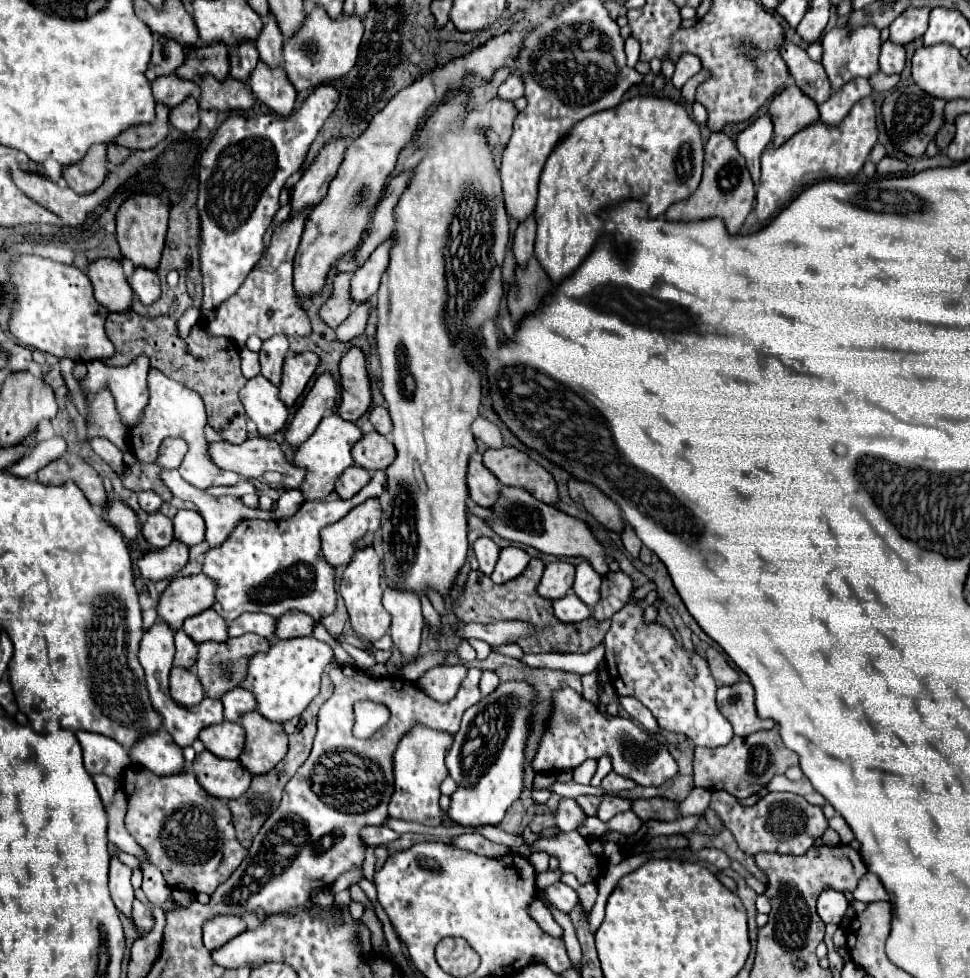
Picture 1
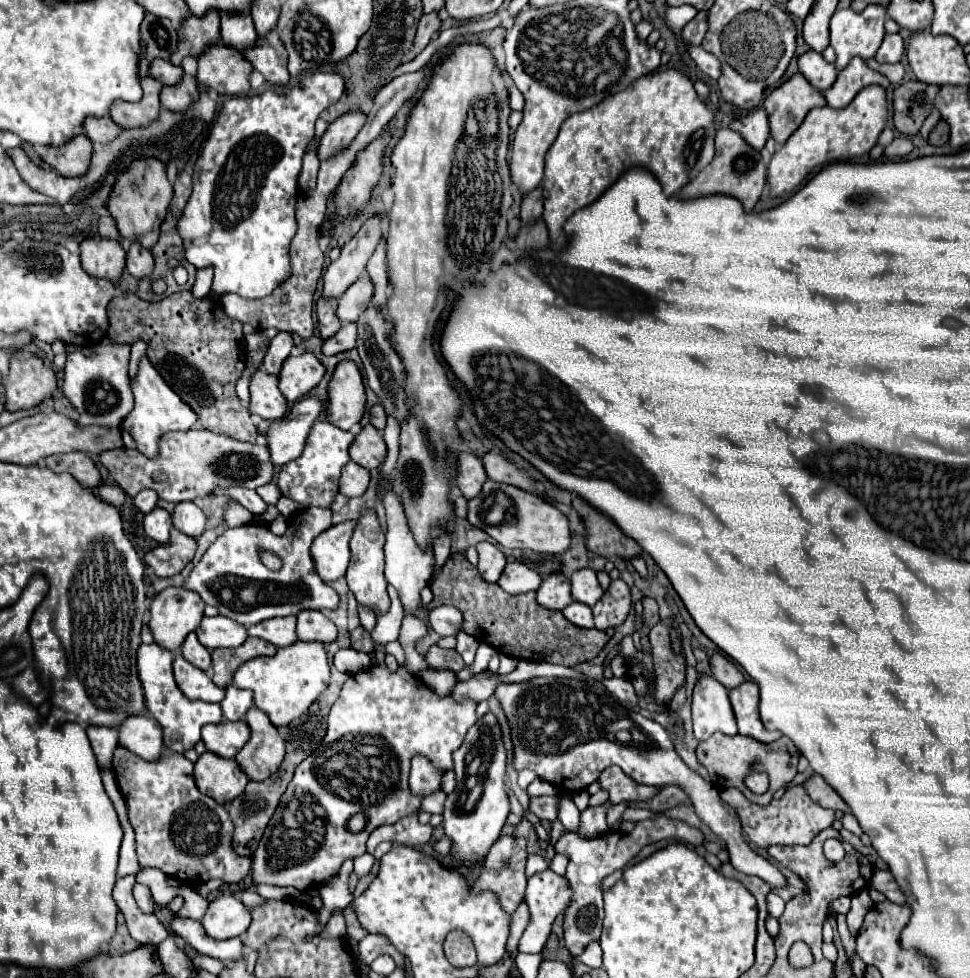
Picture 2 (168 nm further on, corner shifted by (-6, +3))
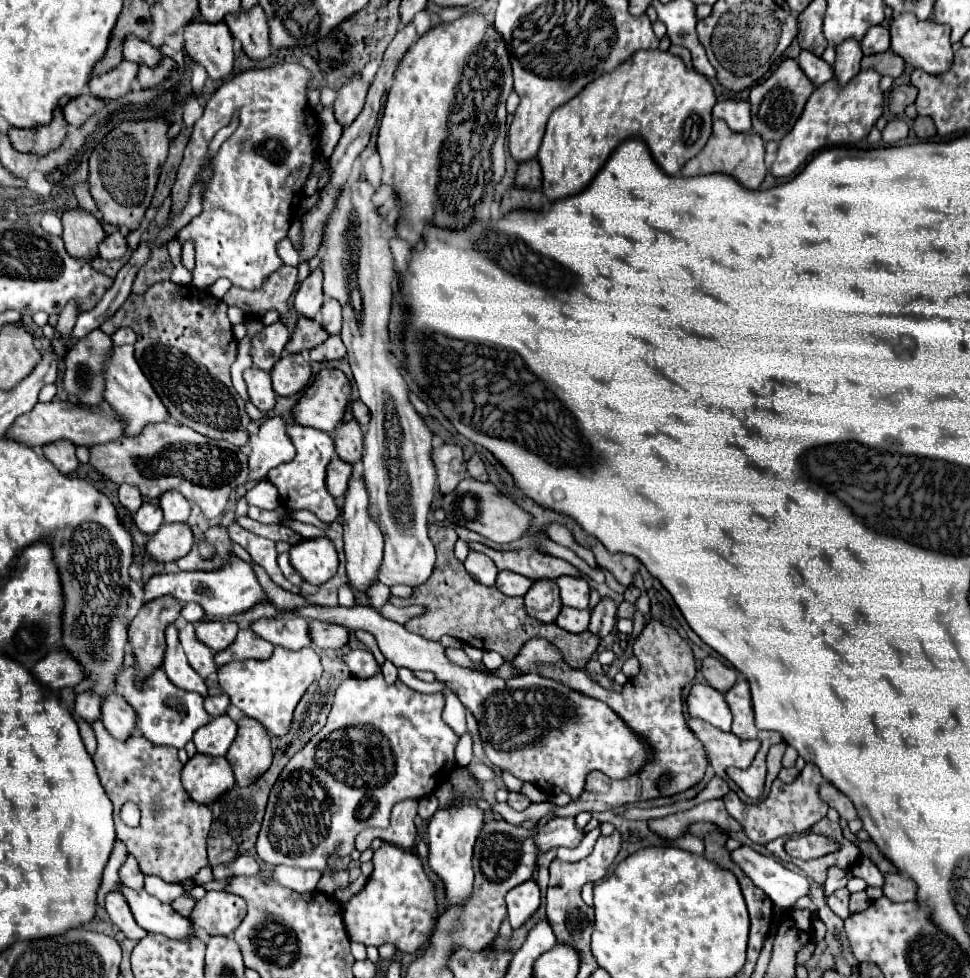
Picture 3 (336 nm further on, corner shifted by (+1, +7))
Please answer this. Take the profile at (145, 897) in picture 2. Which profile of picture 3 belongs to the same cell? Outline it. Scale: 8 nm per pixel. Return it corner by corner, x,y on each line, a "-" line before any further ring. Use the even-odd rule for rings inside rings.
133,856
127,858
127,862
119,870
121,882
131,890
143,890
143,872
137,866
137,860

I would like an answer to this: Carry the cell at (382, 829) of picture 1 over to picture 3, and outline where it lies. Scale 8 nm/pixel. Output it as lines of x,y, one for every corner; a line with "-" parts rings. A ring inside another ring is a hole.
403,800
395,804
391,812
389,828
365,828
357,836
357,850
359,852
367,850
375,838
381,838
405,850
413,848
417,840
417,828
413,824
415,816
417,816
417,800

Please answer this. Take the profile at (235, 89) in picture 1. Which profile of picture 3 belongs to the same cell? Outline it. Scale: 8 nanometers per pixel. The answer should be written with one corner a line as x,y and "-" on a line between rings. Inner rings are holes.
195,16
185,28
185,50
193,62
207,70
211,80
223,80
233,74
233,38
225,22
209,24

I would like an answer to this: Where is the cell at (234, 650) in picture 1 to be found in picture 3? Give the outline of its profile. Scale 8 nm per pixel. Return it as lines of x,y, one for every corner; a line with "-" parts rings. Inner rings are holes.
245,628
237,634
235,642
231,646
227,646
223,652
215,654
215,664
221,668
233,660
263,660
269,658
273,654
273,648
267,640
263,640
261,636
257,636
253,630

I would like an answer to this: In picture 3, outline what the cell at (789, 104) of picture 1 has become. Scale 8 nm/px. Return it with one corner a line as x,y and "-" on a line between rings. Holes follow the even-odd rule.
785,60
779,64
779,68
761,84
757,84
751,90
749,102
751,102
751,118
753,118
753,130
763,138
763,140
775,140
779,142
797,122
797,118
801,116
807,98
811,96
811,92
815,90
815,86
811,84
811,80
803,74
803,70
799,68
797,60

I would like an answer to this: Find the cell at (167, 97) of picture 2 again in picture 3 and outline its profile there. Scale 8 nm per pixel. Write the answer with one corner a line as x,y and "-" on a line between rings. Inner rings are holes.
163,58
163,62
157,66
157,68
147,68
147,66
141,66
139,68
139,86
141,88
155,88
159,84
163,84
167,80
167,76
171,74
171,70
175,70
177,64
175,60
171,58

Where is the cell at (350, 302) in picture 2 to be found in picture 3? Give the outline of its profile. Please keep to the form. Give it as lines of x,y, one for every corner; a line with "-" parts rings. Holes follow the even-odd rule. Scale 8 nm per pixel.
325,300
323,308
321,308
321,322
323,322
323,328
329,334
339,334
341,332
341,324
343,324
341,310
343,308
337,300

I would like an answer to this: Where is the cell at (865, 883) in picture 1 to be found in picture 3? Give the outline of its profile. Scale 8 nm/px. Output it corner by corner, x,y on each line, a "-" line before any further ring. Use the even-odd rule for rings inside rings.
885,874
883,894
893,902
915,900
915,884
903,874

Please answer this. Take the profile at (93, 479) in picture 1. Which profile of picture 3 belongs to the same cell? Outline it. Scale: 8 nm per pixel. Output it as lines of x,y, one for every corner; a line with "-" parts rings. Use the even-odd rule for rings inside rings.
59,440
55,444
43,446
43,454
63,474
71,474
79,468
79,460
75,456
75,444
67,440

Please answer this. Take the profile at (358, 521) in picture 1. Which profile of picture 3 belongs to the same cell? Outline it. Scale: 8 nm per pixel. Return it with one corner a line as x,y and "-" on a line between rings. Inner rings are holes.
321,536
313,540
301,540
291,546
291,564
303,576
303,580
321,586
335,576
339,566
339,554
331,538

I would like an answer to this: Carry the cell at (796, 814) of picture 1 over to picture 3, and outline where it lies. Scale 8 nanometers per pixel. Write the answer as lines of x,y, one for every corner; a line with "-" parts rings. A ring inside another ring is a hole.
807,762
807,766
801,770
801,774
797,776
795,782
791,784
783,784
781,780
775,780
771,786
769,796
759,802
759,804
745,804
739,800
739,796
729,790
723,796
725,808
727,812
743,826
743,832
749,836
751,842
755,844
767,844
779,836
791,836
791,834
801,834
805,830
809,830
815,822
819,822
821,818
827,816
827,804
823,800
819,800
817,796
817,786
823,782
823,776
819,772
819,768
811,762

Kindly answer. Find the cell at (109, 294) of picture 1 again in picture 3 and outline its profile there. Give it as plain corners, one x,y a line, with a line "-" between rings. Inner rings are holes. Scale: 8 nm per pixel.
81,208
67,210
63,214
63,236
65,248
71,256
93,260
99,254
99,244
107,238
101,222

